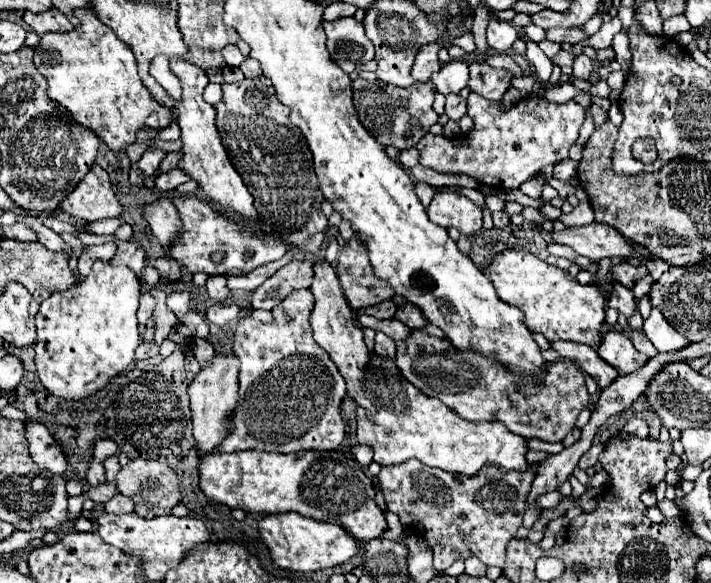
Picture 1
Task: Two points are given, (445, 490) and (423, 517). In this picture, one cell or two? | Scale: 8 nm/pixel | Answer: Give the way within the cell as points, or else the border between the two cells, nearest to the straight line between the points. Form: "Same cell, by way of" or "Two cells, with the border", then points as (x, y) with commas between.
Same cell, by way of (431, 505)

